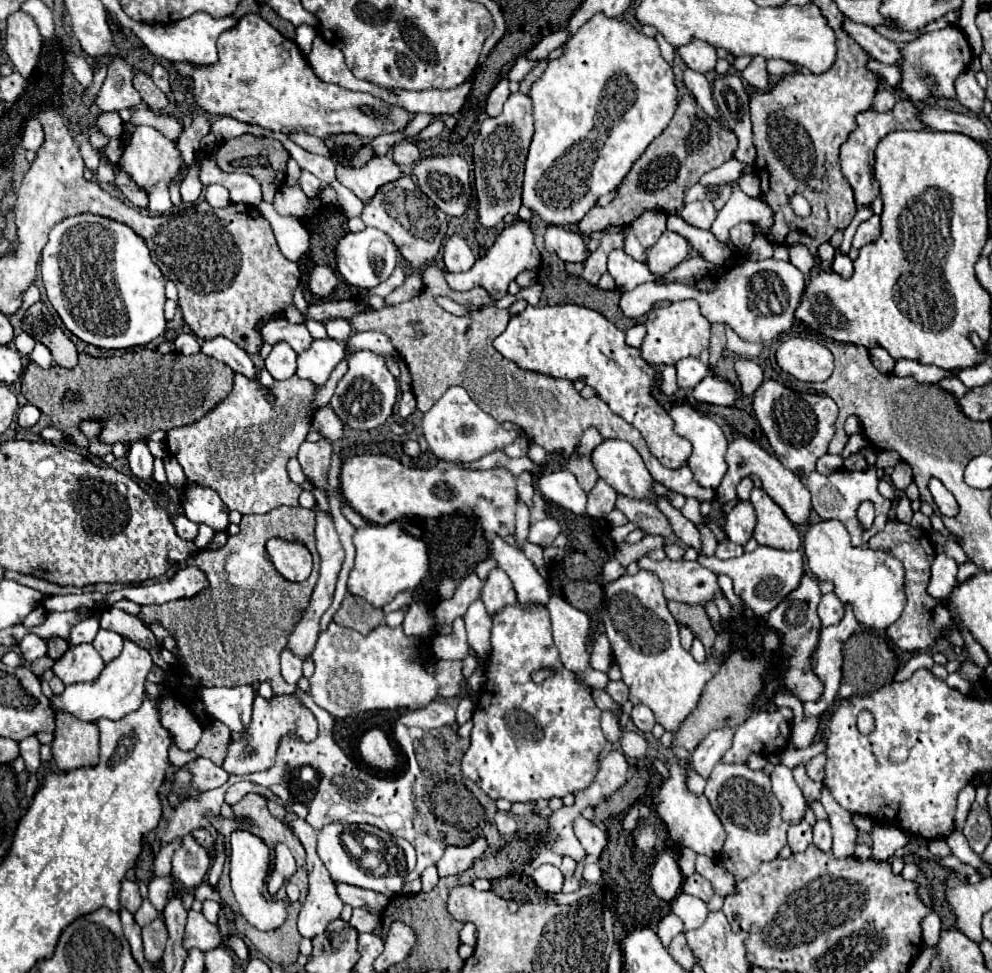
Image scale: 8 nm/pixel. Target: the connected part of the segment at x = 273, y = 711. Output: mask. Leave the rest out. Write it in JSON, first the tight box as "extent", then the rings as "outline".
{"extent":[221,694,317,774],"outline":[[[281,694],[265,700],[263,696],[255,698],[253,704],[253,718],[247,726],[243,738],[231,740],[227,746],[227,756],[221,768],[229,774],[251,774],[269,770],[275,764],[279,742],[285,736],[297,736],[303,742],[313,742],[317,738],[317,718],[315,714],[303,706],[303,702],[295,694]]]}

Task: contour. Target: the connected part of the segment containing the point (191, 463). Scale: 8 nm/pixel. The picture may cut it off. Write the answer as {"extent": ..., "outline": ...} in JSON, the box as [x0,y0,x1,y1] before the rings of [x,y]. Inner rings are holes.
{"extent":[167,374,315,514],"outline":[[[235,374],[231,394],[213,412],[203,416],[197,424],[167,432],[169,454],[183,466],[187,478],[201,480],[201,484],[215,488],[229,510],[241,514],[267,514],[283,504],[297,506],[301,486],[291,482],[287,460],[297,454],[299,444],[309,432],[311,420],[305,418],[305,412],[313,402],[315,390],[315,384],[309,384],[309,380],[293,376],[285,382],[277,382],[277,402],[269,404],[255,382]],[[235,480],[247,482],[237,484]]]}

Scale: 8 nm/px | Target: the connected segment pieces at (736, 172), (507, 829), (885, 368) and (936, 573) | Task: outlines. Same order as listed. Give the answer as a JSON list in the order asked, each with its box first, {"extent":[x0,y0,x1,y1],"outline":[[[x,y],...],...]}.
[{"extent":[700,157,743,185],"outline":[[[733,157],[719,168],[704,174],[703,177],[700,178],[700,183],[703,185],[717,185],[733,182],[740,178],[742,170],[743,164]]]},{"extent":[495,810,517,836],"outline":[[[499,810],[499,812],[495,814],[495,824],[497,824],[497,828],[499,828],[499,832],[501,832],[503,836],[515,836],[515,832],[517,832],[515,818],[513,818],[509,812]]]},{"extent":[869,348,895,374],"outline":[[[871,348],[869,354],[871,354],[873,366],[875,366],[879,372],[883,372],[883,374],[891,374],[891,372],[893,372],[895,360],[893,360],[883,348]]]},{"extent":[927,552,957,599],"outline":[[[937,552],[931,564],[931,580],[927,586],[927,594],[933,598],[947,599],[953,590],[955,576],[957,576],[957,562],[947,554]]]}]

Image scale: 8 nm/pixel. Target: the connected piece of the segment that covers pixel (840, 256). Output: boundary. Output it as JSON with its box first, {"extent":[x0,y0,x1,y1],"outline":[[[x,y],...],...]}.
{"extent":[833,252,853,278],"outline":[[[837,252],[835,254],[835,260],[833,260],[833,270],[845,278],[849,278],[853,274],[853,262],[851,258],[847,256],[847,270],[845,270],[845,254],[843,252]]]}

